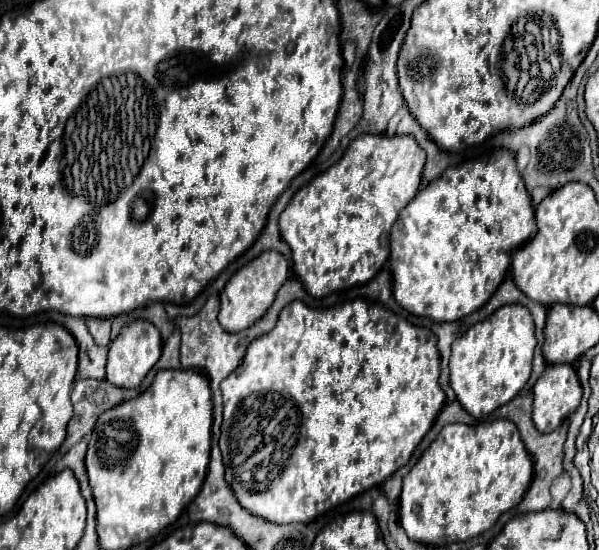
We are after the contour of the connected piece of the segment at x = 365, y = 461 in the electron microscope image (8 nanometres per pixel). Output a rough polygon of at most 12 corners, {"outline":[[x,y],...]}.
{"outline":[[294,301],[220,383],[226,481],[312,523],[408,463],[436,335]]}

